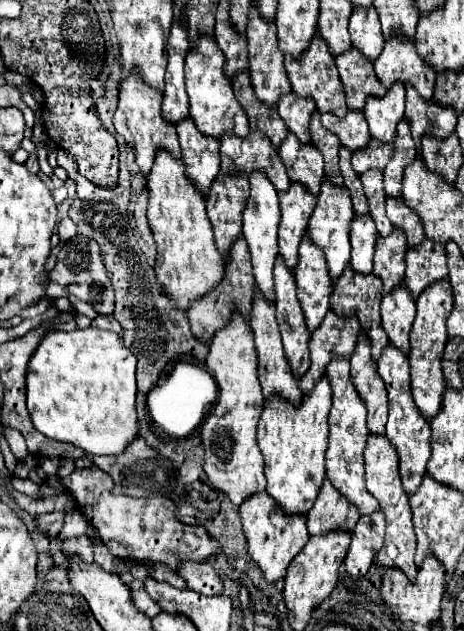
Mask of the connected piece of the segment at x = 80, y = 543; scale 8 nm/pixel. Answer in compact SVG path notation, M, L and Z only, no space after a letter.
M87 535L77 537L77 539L67 539L67 541L65 541L65 549L69 551L69 555L71 555L71 553L77 553L85 563L93 562L95 543L93 543Z

